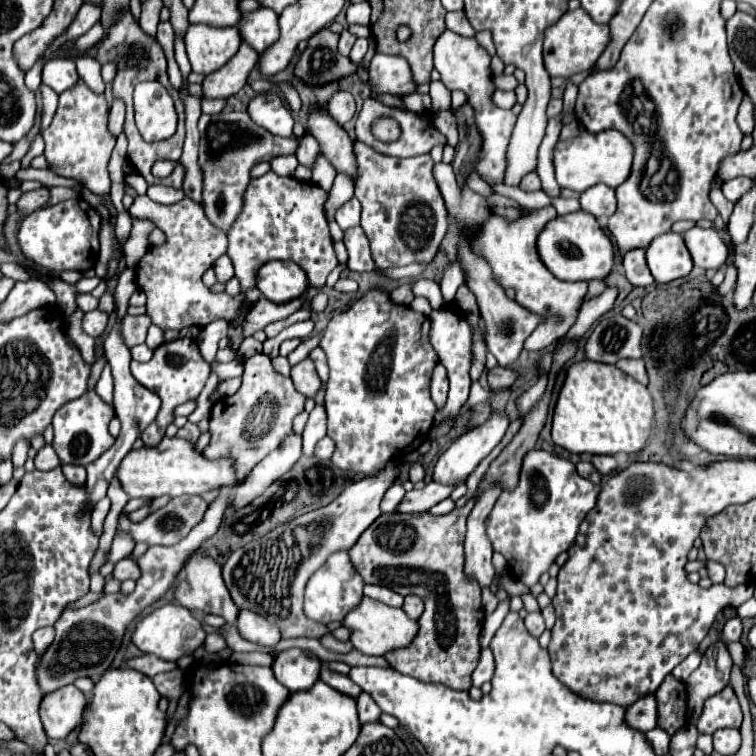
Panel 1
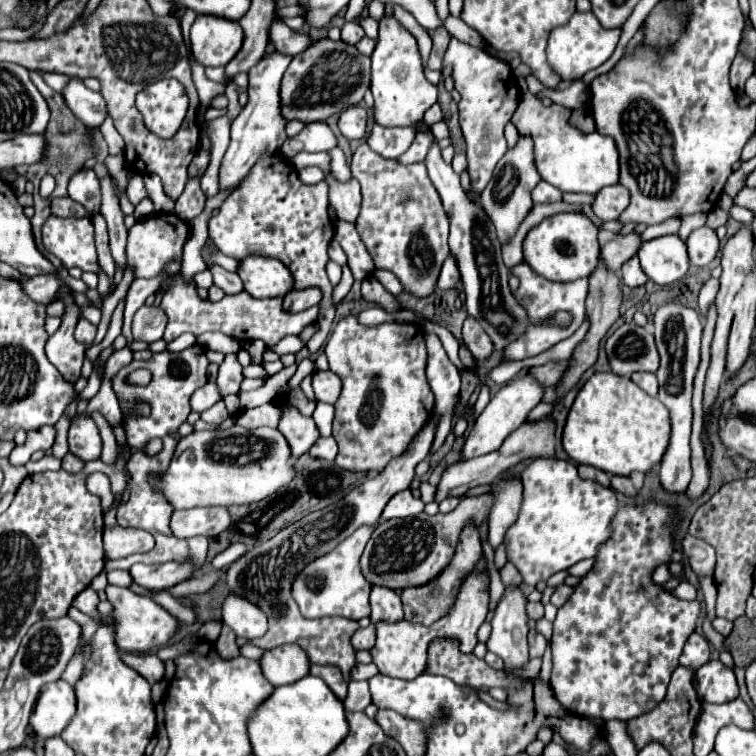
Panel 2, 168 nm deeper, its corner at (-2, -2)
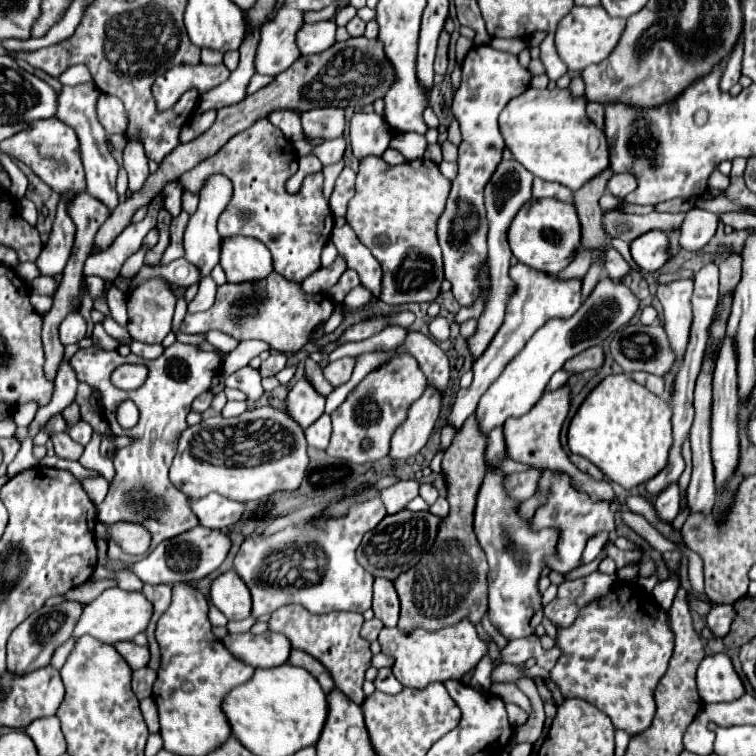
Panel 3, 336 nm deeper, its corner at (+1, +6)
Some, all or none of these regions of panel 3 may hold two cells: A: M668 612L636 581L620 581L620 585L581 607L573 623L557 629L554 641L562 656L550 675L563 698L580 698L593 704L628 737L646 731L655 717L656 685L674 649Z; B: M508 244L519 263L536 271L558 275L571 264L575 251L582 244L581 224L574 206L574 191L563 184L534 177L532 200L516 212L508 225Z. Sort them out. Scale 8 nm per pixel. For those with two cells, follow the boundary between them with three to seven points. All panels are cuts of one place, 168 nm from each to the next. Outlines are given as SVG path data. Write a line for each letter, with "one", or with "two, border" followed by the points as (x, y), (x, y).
A: one
B: two, border (532, 199), (554, 197), (560, 201), (573, 203)

